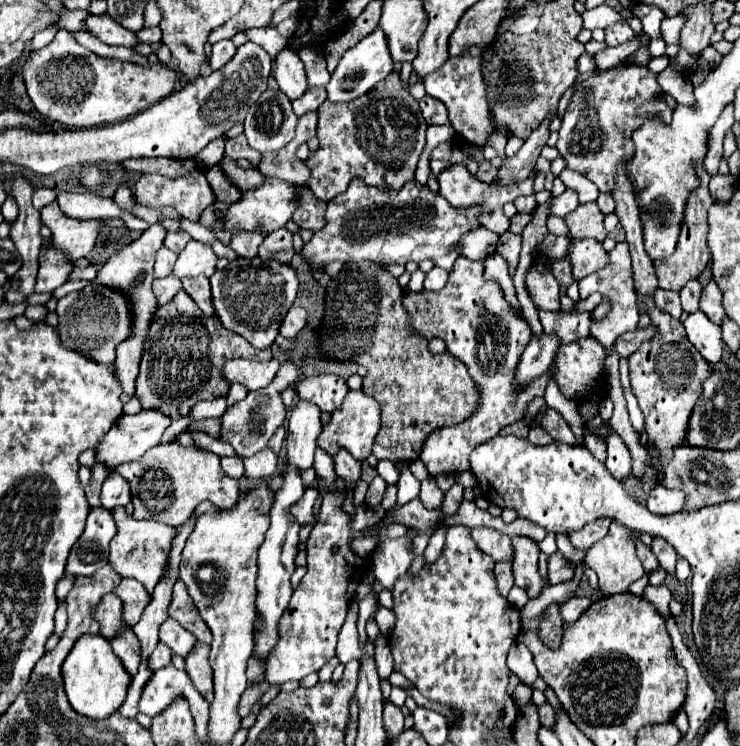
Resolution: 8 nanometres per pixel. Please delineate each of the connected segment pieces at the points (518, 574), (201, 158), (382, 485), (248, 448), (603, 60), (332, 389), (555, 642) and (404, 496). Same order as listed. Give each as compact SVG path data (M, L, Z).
M513 537L513 549L515 549L515 557L513 557L515 585L525 589L529 599L535 599L545 585L545 579L537 571L539 547L529 537Z
M219 137L217 141L211 141L195 159L203 165L203 167L213 167L217 165L221 159L223 159L223 147L225 147L225 141L227 137Z
M377 474L368 487L365 503L372 507L379 506L382 502L386 487L387 484L383 481L383 478Z
M287 361L281 365L277 377L273 379L271 385L267 385L261 391L253 391L249 393L241 403L237 403L235 407L227 409L223 419L223 429L221 429L221 439L229 441L231 447L235 449L235 453L239 457L253 457L257 451L265 449L271 435L275 433L277 427L281 427L285 423L285 405L281 401L281 391L289 385L293 385L293 381L299 377L299 367L297 361Z
M647 33L627 41L627 43L621 43L617 47L605 47L601 53L595 55L595 61L597 61L597 69L611 69L611 67L617 67L619 63L623 63L625 59L629 59L639 47L643 45L649 45L651 37Z
M317 375L317 377L305 377L297 385L299 399L315 403L323 413L333 413L347 395L347 383L345 379L337 375Z
M551 603L549 607L545 607L545 611L541 613L541 619L539 619L539 625L537 625L537 637L549 649L557 649L563 639L565 621L559 615L561 605L563 603Z
M397 463L397 468L401 470L396 501L396 505L400 507L418 497L421 484L415 477L411 477L408 463Z

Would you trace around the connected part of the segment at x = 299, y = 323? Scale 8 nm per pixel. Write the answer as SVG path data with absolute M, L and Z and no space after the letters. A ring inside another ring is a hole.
M289 309L279 333L283 337L295 337L303 327L305 327L305 309Z

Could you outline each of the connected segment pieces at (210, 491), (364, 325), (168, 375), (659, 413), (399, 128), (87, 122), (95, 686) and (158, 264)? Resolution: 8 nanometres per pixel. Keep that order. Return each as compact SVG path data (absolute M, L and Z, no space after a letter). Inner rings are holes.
M175 441L157 445L149 449L141 459L119 465L117 473L123 475L131 485L135 519L153 519L173 527L183 525L201 501L211 501L219 509L231 509L241 495L239 481L225 475L215 453L195 449L193 445L183 447Z
M357 261L357 263L345 263L343 271L333 277L327 287L325 287L325 311L323 311L323 317L321 317L321 323L319 323L319 353L331 361L353 361L357 365L363 365L367 367L367 375L363 379L363 393L371 395L377 403L381 403L381 431L375 439L375 445L373 445L373 455L381 461L381 459L391 459L391 461L415 461L419 459L419 453L423 449L423 443L427 439L427 435L435 429L441 429L441 427L451 427L451 425L457 425L461 423L467 415L471 415L475 409L477 409L477 391L475 391L475 385L473 385L473 379L469 377L465 365L461 361L457 361L451 353L439 353L439 355L433 355L427 347L427 341L423 335L419 333L413 333L413 327L409 323L409 315L405 313L405 307L403 307L403 301L401 301L403 293L401 289L397 289L397 279L387 271L385 265L379 265L379 263L371 263L371 261Z
M179 291L173 301L157 309L147 331L135 397L143 409L155 409L171 419L187 417L199 401L227 395L229 383L221 371L229 359L269 361L271 357L271 349L255 349L241 335L225 329L219 317L203 319L193 299L185 291Z
M649 297L645 301L639 301L639 305L649 309L651 321L657 323L659 333L651 341L641 343L641 347L629 355L629 377L633 395L637 397L639 407L645 415L645 433L661 453L661 463L669 463L673 447L681 445L681 437L685 437L689 413L693 411L697 397L701 397L701 381L709 373L713 373L713 369L705 365L705 359L699 353L695 357L695 349L689 345L689 341L685 341L683 323L659 311ZM693 369L695 373L691 373Z
M397 71L389 73L389 77L381 81L381 85L375 85L369 93L365 93L365 97L357 97L357 101L349 101L341 105L325 101L319 109L319 127L317 127L319 149L315 153L309 153L309 157L303 161L311 171L307 187L321 201L331 201L335 195L345 193L349 181L355 177L363 179L365 185L371 187L399 191L401 185L411 181L415 175L421 151L425 147L425 131L427 131L427 123L421 117L419 103L411 97L409 89L401 83Z
M57 31L51 45L29 55L23 77L37 113L51 123L67 127L101 127L125 121L169 97L177 75L163 65L135 65L103 59L81 47L71 33Z
M83 635L63 663L63 681L65 681L65 693L69 697L69 703L77 713L91 719L107 719L125 701L131 675L125 671L121 661L117 661L105 637Z
M161 247L157 251L157 261L155 261L155 277L167 277L171 275L173 271L173 265L175 265L175 259L177 259L177 253L173 253L171 249L167 247Z

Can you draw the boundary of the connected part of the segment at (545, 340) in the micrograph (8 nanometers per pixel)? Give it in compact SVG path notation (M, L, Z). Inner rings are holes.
M541 333L531 337L519 367L517 367L517 381L525 383L525 381L533 381L537 377L541 377L541 373L545 373L549 369L549 365L553 363L553 353L557 353L559 349L559 337L557 335L549 335L549 333Z

